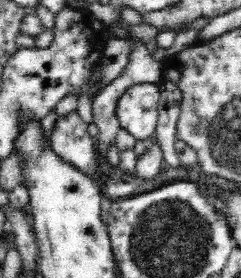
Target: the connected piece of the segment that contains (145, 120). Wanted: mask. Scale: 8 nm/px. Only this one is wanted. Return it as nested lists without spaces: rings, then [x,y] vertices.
[[[139,83],[128,87],[117,104],[116,114],[120,127],[137,140],[154,135],[158,124],[160,97],[159,84]]]

